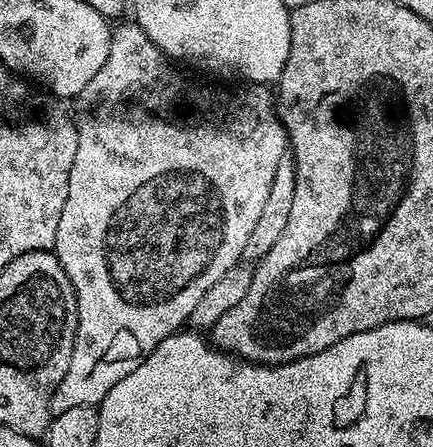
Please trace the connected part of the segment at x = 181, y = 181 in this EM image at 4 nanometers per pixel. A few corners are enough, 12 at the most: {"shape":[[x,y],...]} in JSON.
{"shape":[[134,22],[74,101],[52,416],[243,260],[287,131]]}

